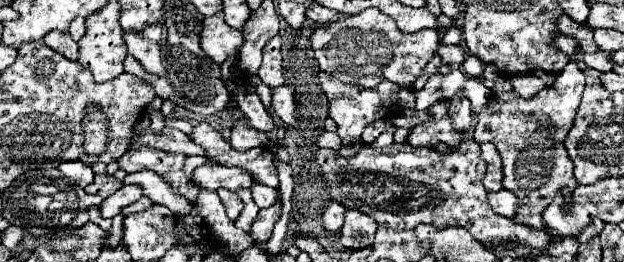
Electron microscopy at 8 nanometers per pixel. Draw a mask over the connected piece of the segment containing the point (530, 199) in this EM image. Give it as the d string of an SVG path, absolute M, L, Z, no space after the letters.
M569 61L561 73L557 73L551 87L545 87L531 99L523 99L511 93L493 95L483 107L473 139L477 143L491 141L503 159L503 187L519 197L519 211L513 221L545 229L541 211L551 203L555 191L573 191L577 185L573 179L573 161L563 145L577 107L581 103L581 93L585 89L585 73L579 69L577 61Z

